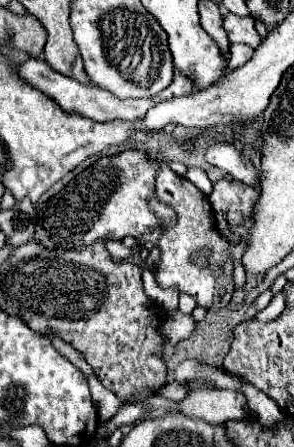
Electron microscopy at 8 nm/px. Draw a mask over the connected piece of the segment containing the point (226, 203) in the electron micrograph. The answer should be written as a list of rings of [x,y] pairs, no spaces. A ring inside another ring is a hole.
[[[218,180],[208,196],[214,212],[224,212],[230,224],[244,224],[250,220],[250,212],[258,200],[258,188],[252,188],[240,180]]]

